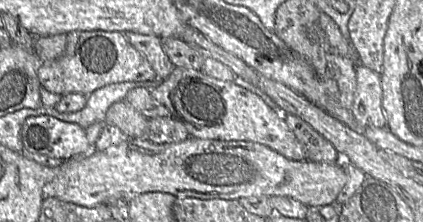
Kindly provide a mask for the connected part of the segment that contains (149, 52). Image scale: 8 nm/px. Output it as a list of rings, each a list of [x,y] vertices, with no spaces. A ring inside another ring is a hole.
[[[127,32],[124,35],[152,66],[159,82],[165,80],[171,74],[174,65],[163,50],[158,36],[134,32]]]

